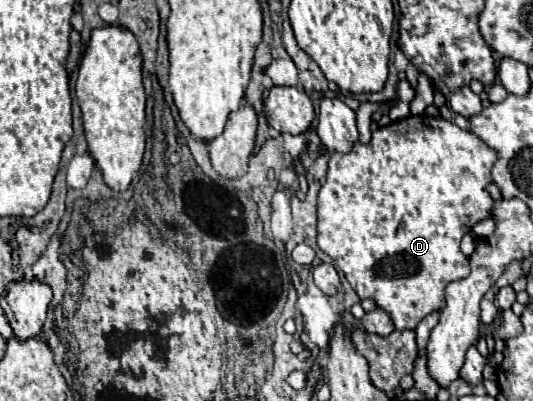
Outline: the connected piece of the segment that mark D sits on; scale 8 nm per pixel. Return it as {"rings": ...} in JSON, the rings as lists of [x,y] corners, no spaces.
{"rings":[[[408,116],[404,120],[392,122],[392,124],[384,126],[384,128],[378,128],[376,132],[372,132],[372,140],[368,144],[356,142],[354,148],[348,154],[334,152],[330,156],[328,180],[320,188],[318,210],[316,210],[316,216],[318,216],[318,246],[320,246],[320,250],[326,252],[334,260],[334,266],[338,266],[344,272],[346,280],[352,284],[352,288],[356,290],[356,294],[360,296],[360,300],[374,298],[376,304],[390,314],[390,318],[392,318],[392,322],[394,322],[394,326],[398,330],[412,330],[412,328],[416,328],[418,322],[426,314],[430,314],[432,310],[440,310],[442,306],[446,306],[446,286],[450,282],[462,280],[462,278],[466,278],[470,274],[470,264],[468,264],[468,258],[460,250],[460,240],[462,240],[462,236],[466,232],[472,230],[472,226],[476,222],[486,220],[488,216],[492,216],[494,200],[490,198],[486,186],[492,182],[490,168],[492,168],[494,160],[496,160],[496,154],[494,154],[492,148],[488,148],[474,134],[460,130],[454,122],[448,122],[444,118]]]}

